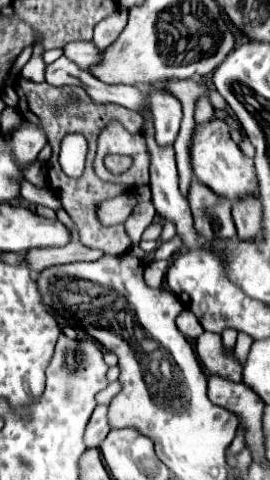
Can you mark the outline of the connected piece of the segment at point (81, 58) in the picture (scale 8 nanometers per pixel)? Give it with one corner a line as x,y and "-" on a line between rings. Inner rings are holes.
73,41
73,43
67,43
67,47
63,47
63,51
83,71
89,71
91,67
99,65
99,61
101,61
101,51
93,43
89,43
89,41

